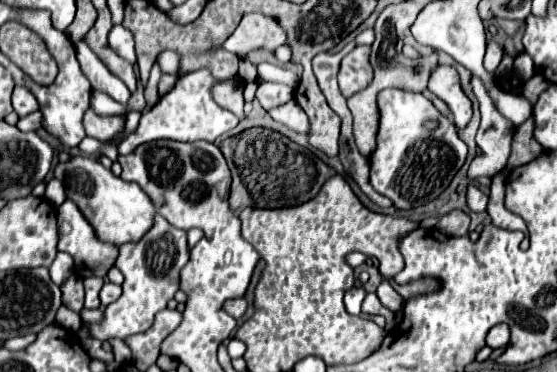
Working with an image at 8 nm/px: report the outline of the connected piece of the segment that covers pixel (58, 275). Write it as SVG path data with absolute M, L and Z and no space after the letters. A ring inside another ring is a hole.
M58 254L58 256L56 256L56 260L54 260L54 262L52 262L52 266L50 266L52 282L60 286L60 284L68 278L68 274L70 274L72 266L74 266L74 260L70 258L70 254Z

